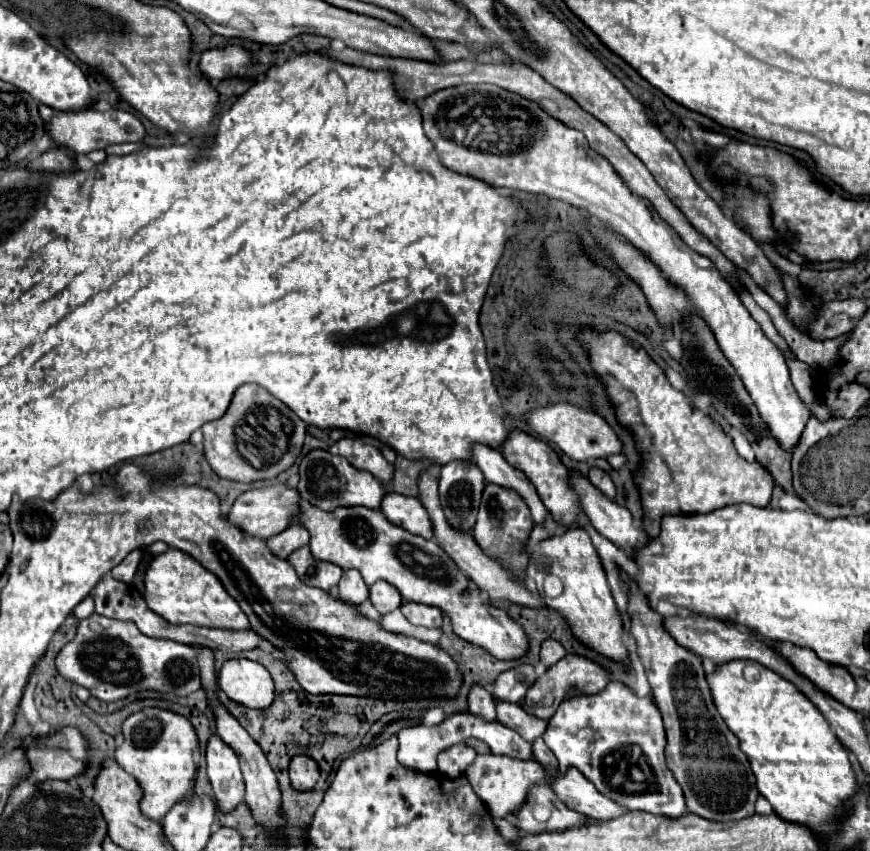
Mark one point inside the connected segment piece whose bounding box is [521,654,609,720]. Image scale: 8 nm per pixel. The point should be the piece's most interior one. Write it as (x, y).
(572, 675)

